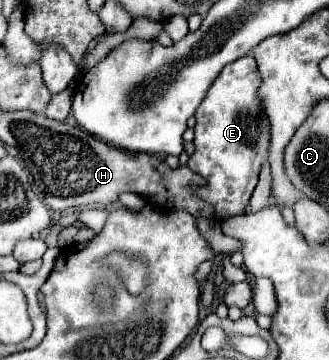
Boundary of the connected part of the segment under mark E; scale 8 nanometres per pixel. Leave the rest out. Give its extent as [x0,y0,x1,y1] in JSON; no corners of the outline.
[189,55,271,217]

